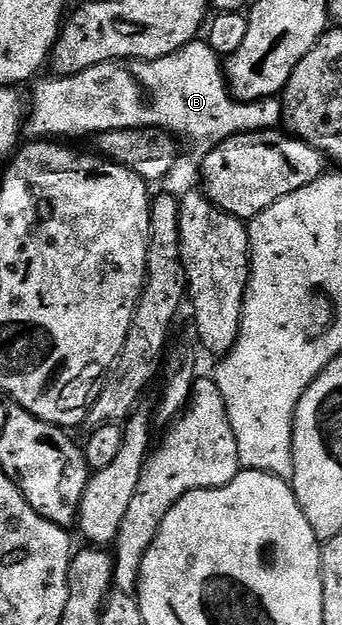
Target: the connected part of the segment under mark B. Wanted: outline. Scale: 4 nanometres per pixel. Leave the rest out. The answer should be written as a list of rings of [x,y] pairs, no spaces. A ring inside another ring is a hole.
[[[203,39],[157,61],[115,60],[103,62],[84,73],[50,78],[34,82],[33,105],[30,104],[27,117],[28,132],[40,133],[38,136],[43,139],[65,139],[73,134],[93,137],[117,129],[161,128],[177,137],[185,135],[200,151],[208,151],[221,141],[243,132],[274,130],[283,117],[283,105],[278,98],[256,103],[235,99],[227,85],[221,57]]]

